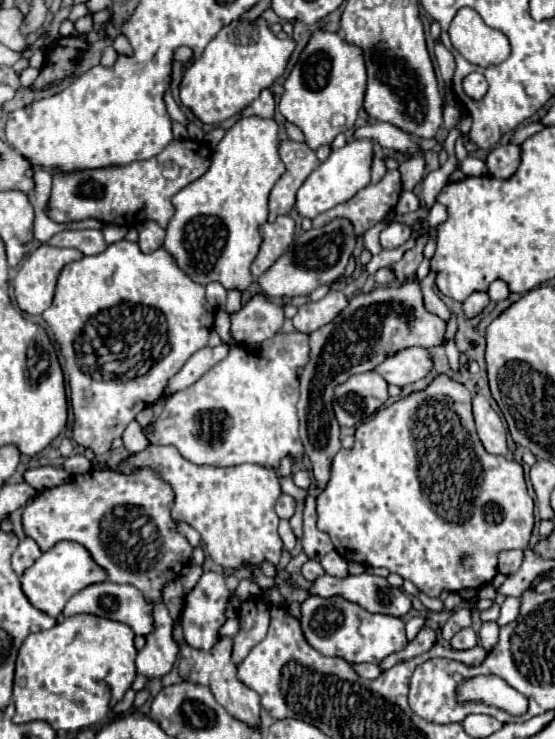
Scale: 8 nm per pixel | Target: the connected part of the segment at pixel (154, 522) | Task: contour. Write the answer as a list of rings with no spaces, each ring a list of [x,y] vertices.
[[[143,467],[129,475],[117,473],[117,471],[89,471],[83,475],[73,475],[71,481],[55,489],[39,491],[37,497],[23,509],[23,531],[27,537],[37,541],[41,551],[49,551],[59,541],[81,543],[91,553],[95,563],[105,569],[107,581],[129,583],[145,595],[147,603],[155,605],[153,631],[145,637],[147,645],[137,655],[137,673],[145,675],[147,679],[161,679],[163,675],[167,675],[173,669],[173,663],[179,653],[179,647],[175,645],[172,637],[174,622],[161,597],[161,589],[165,583],[179,577],[183,565],[191,557],[193,547],[181,533],[177,533],[177,525],[171,519],[173,499],[175,499],[175,493],[169,487],[169,483],[163,481],[155,469]]]

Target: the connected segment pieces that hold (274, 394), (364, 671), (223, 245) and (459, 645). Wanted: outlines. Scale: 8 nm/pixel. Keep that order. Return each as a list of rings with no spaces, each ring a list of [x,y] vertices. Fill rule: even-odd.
[[[289,333],[289,335],[273,335],[269,337],[267,341],[263,343],[257,343],[257,345],[235,345],[229,349],[229,355],[219,361],[215,367],[211,367],[199,381],[195,381],[191,387],[183,389],[183,391],[177,391],[173,393],[171,399],[167,399],[165,407],[163,407],[163,413],[161,417],[157,419],[157,423],[153,425],[153,431],[147,433],[149,441],[153,445],[175,445],[179,449],[179,453],[189,459],[191,463],[197,463],[197,465],[223,465],[223,467],[231,467],[231,465],[241,465],[241,463],[257,463],[257,465],[263,465],[263,467],[273,467],[277,469],[279,467],[279,461],[285,457],[285,455],[293,455],[293,457],[301,457],[303,455],[303,445],[299,441],[299,421],[297,421],[297,411],[295,411],[295,405],[297,405],[297,399],[299,399],[299,379],[297,379],[297,369],[299,365],[307,365],[309,363],[309,337],[303,335],[303,333]],[[247,349],[259,349],[259,355],[261,357],[255,357],[251,353],[247,353]]]
[[[359,663],[359,665],[351,665],[355,669],[355,673],[359,673],[363,679],[375,679],[381,675],[379,665],[375,663]]]
[[[241,117],[237,123],[227,129],[221,143],[213,149],[213,161],[205,175],[183,187],[173,199],[175,215],[171,217],[169,225],[165,227],[163,249],[175,259],[177,267],[195,283],[221,283],[227,291],[237,289],[245,293],[253,283],[253,275],[249,271],[253,259],[259,253],[261,233],[259,225],[267,221],[267,197],[277,179],[285,173],[285,165],[279,161],[277,145],[277,123],[273,119],[261,117]]]
[[[471,627],[461,629],[451,639],[453,649],[471,649],[475,645],[477,645],[477,633]]]

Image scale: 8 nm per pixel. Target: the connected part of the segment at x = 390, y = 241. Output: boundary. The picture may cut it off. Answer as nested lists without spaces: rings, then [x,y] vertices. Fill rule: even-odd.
[[[393,221],[385,231],[381,231],[381,247],[383,249],[401,247],[409,237],[411,237],[411,227]]]

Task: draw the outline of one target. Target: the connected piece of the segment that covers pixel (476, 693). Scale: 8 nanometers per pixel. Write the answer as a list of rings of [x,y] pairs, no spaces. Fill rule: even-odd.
[[[479,675],[463,679],[457,687],[457,701],[485,703],[491,707],[499,707],[511,715],[523,715],[527,711],[527,697],[523,697],[497,675]]]

